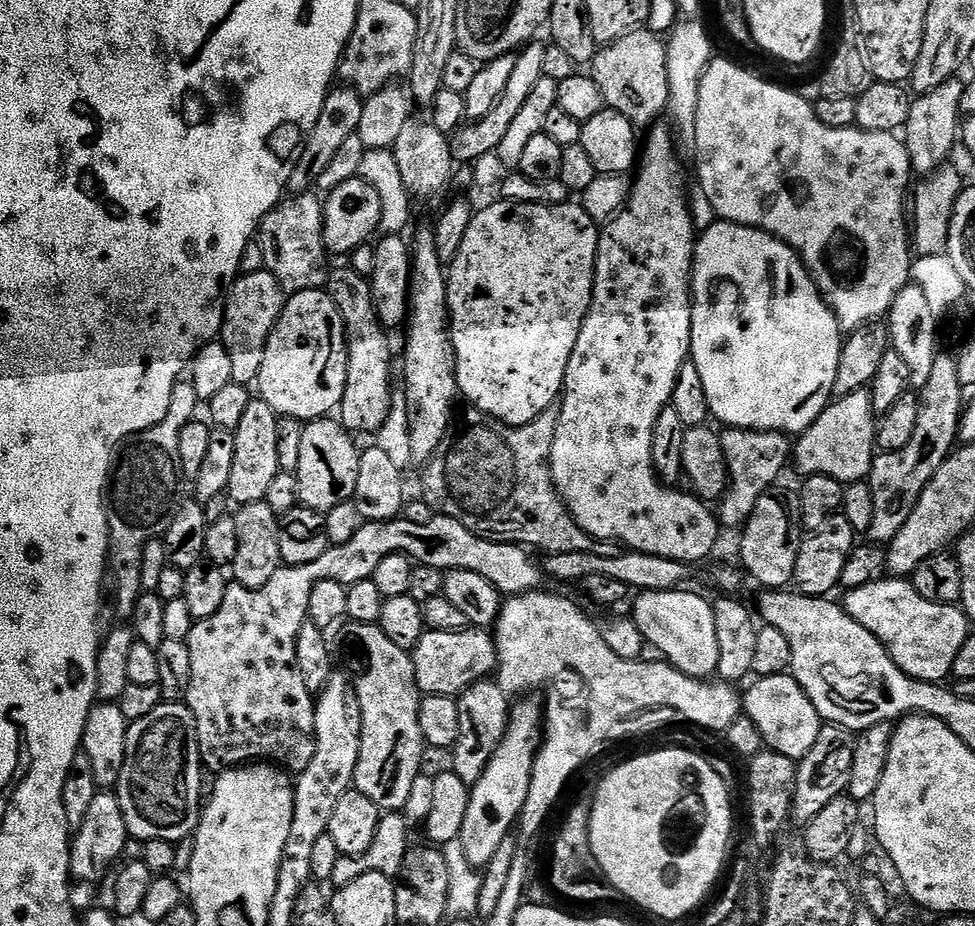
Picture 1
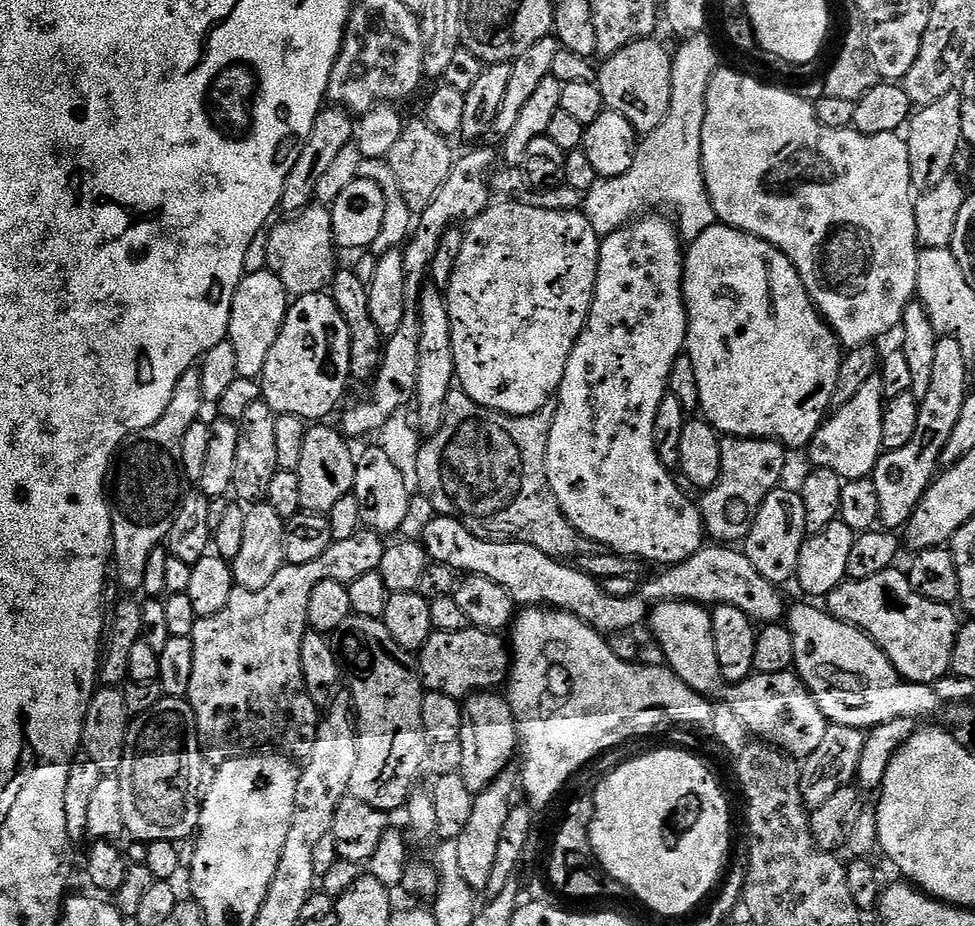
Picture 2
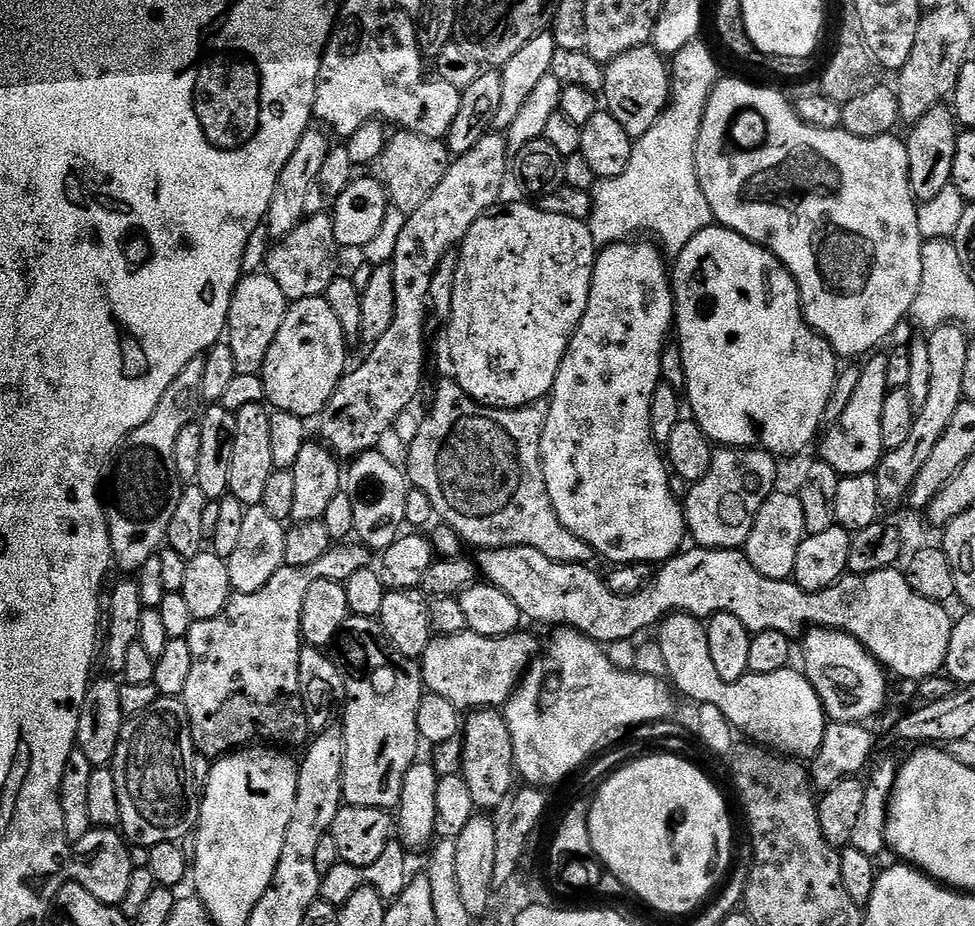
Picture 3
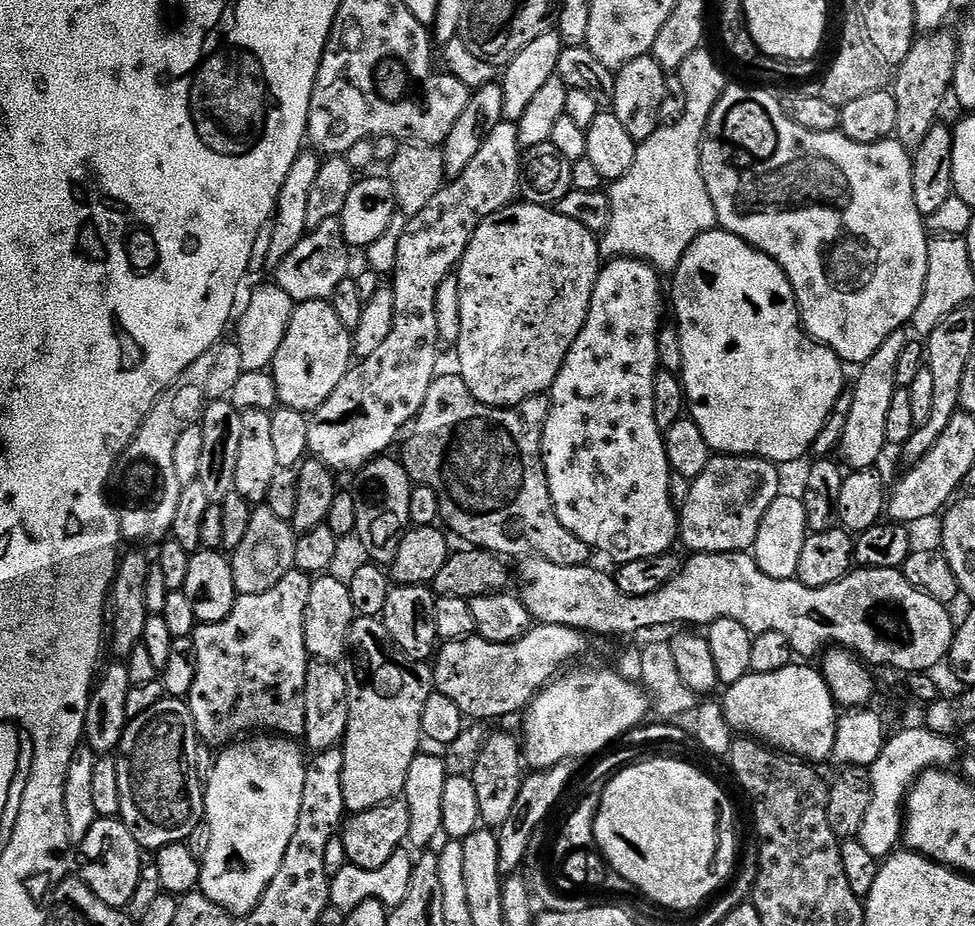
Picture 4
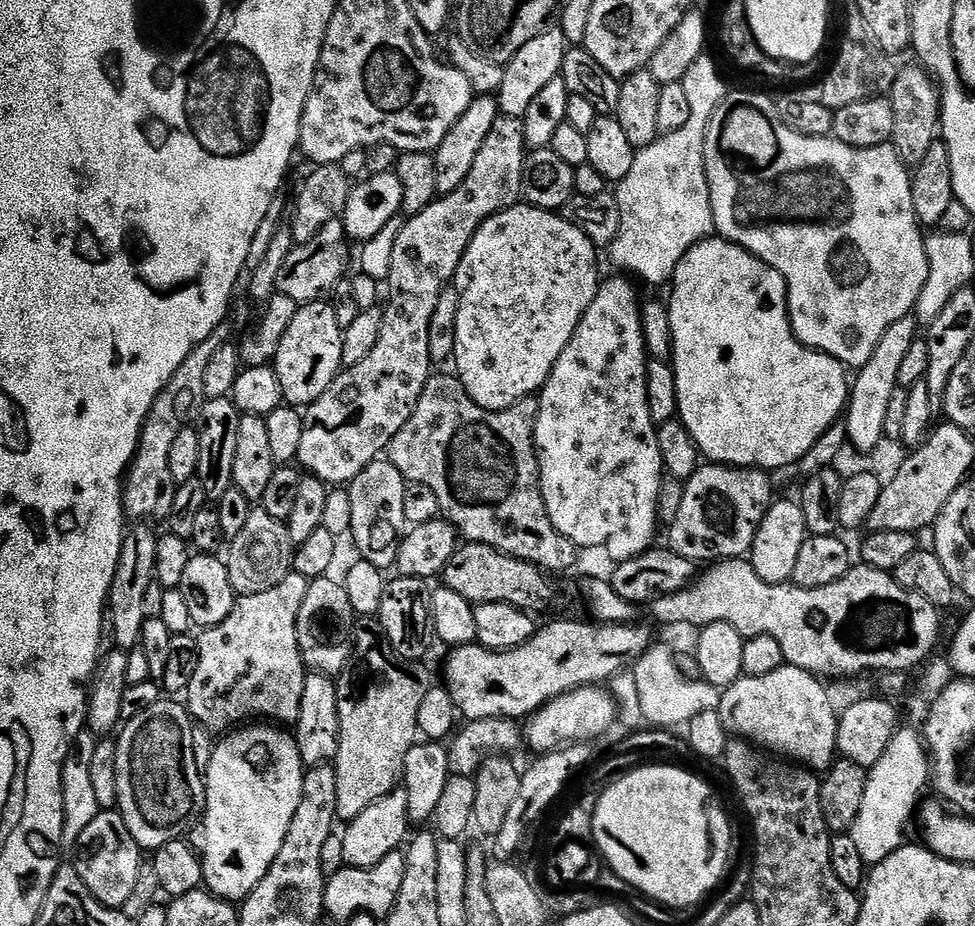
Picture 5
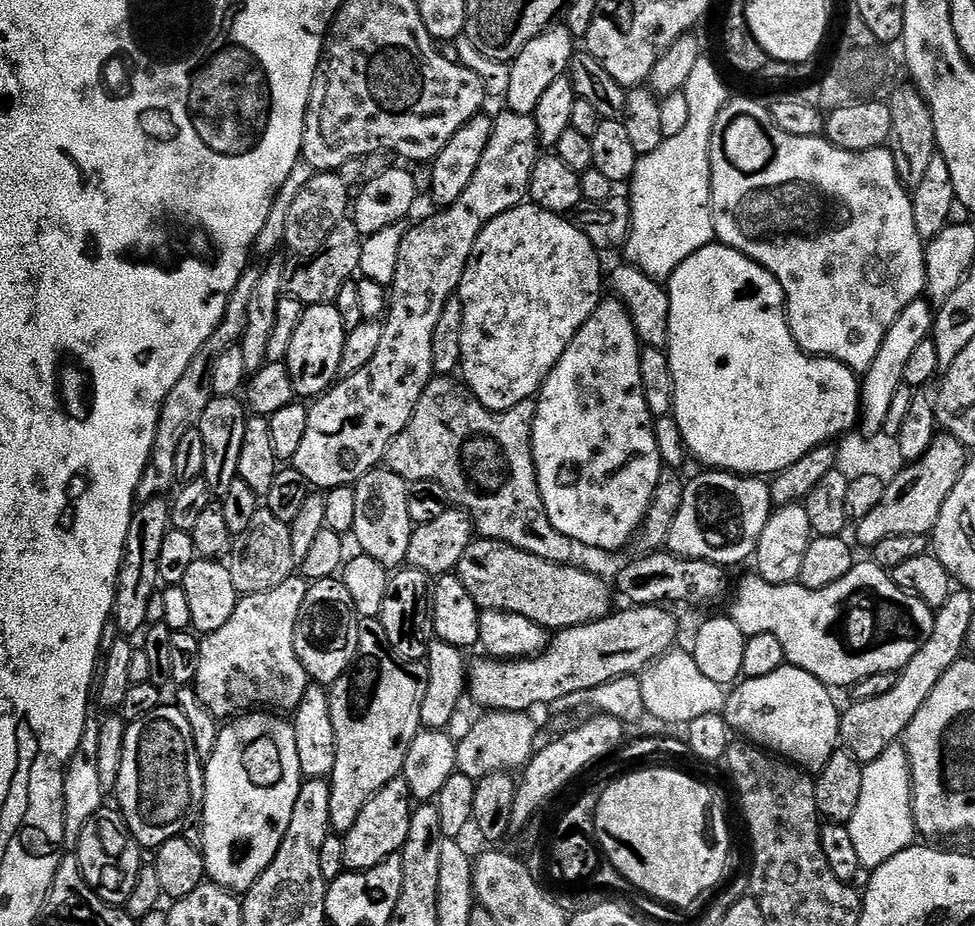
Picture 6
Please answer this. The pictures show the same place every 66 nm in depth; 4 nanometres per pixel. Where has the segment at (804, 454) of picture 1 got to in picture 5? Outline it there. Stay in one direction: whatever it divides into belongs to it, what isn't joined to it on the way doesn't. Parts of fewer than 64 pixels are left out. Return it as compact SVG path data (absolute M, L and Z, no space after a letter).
M912 314L891 324L886 334L882 334L874 354L870 354L870 362L863 364L851 381L848 406L842 423L848 432L848 444L860 452L872 452L880 443L885 443L886 406L890 406L890 398L898 387L898 365L910 350L910 342L918 339L916 331L918 325Z

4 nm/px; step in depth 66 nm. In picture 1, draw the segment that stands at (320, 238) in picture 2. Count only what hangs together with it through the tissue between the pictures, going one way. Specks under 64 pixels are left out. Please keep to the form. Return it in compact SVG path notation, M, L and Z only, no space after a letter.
M301 192L281 199L260 223L258 242L262 246L265 269L278 278L285 294L323 289L327 285L330 253L324 247L324 205L319 195Z

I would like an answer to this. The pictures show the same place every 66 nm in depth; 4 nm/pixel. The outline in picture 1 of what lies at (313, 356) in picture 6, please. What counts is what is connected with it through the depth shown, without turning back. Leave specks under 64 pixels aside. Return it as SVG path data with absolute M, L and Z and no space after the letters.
M315 288L291 293L266 342L262 370L255 382L255 387L260 388L259 399L265 400L281 418L319 420L339 409L346 390L347 369L344 323L327 291Z

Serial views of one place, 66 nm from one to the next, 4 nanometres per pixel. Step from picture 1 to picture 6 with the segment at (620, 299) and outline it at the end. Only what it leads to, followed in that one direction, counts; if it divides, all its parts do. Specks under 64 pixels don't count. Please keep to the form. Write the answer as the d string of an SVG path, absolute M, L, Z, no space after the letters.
M615 298L601 299L600 303L596 305L596 309L590 314L590 318L578 330L578 334L574 334L570 346L566 346L562 358L554 366L554 370L550 370L550 374L544 379L544 385L540 387L538 399L536 400L536 417L532 427L532 453L534 454L536 477L542 494L542 502L546 506L546 514L550 518L554 530L566 534L566 538L570 538L572 543L582 542L588 546L601 547L602 550L617 553L627 549L627 544L629 547L633 543L636 531L640 528L644 515L648 512L652 495L658 486L662 463L659 456L658 442L655 441L654 417L652 417L646 406L646 398L642 390L641 347L640 339L636 337L636 331L634 330L634 322L627 310L624 309L624 305Z

